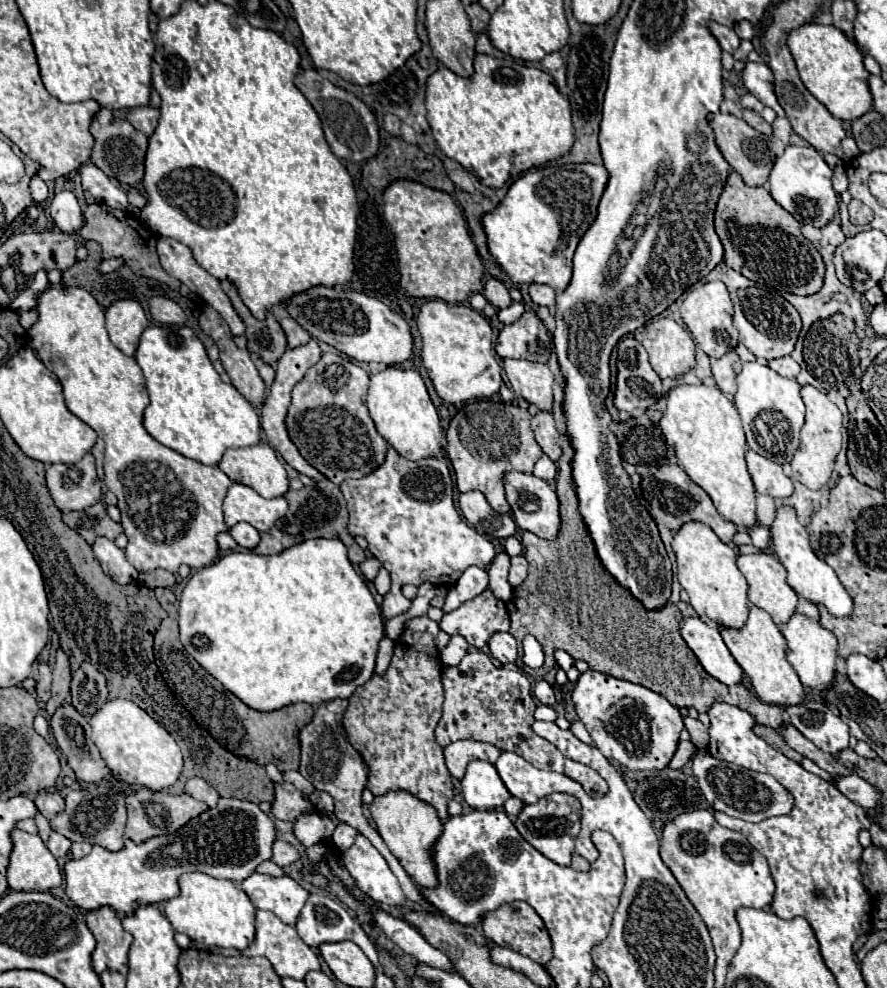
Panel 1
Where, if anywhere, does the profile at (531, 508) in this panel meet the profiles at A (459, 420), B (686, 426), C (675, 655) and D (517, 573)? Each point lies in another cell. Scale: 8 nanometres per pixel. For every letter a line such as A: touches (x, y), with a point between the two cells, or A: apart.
A: touches (504, 484)
B: apart
C: touches (560, 517)
D: apart

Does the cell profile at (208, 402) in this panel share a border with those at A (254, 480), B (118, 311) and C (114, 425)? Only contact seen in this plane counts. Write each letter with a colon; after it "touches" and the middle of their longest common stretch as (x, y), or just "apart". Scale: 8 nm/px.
A: touches (237, 447)
B: touches (139, 338)
C: touches (150, 434)

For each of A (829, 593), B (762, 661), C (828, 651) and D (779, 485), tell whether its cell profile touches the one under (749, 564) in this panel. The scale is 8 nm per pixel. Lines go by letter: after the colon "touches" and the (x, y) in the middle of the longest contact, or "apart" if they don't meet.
A: touches (786, 572)
B: touches (766, 612)
C: touches (788, 620)
D: apart

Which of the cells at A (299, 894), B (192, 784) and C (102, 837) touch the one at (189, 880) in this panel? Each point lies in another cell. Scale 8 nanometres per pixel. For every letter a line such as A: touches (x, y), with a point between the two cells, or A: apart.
A: touches (247, 896)
B: apart
C: apart

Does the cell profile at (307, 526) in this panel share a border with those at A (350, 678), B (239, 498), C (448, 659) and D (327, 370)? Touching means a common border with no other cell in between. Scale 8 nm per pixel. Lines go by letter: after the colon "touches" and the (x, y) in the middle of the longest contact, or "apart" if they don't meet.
A: touches (311, 538)
B: touches (282, 516)
C: apart
D: touches (331, 481)

